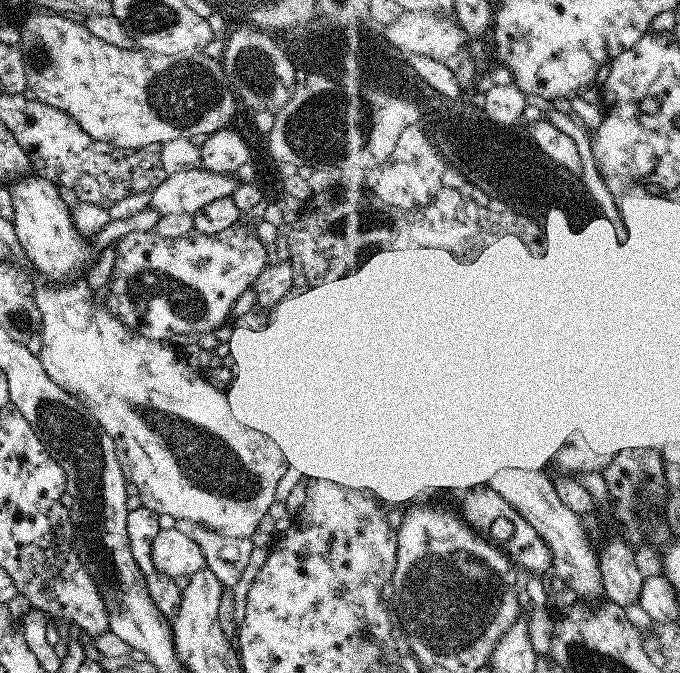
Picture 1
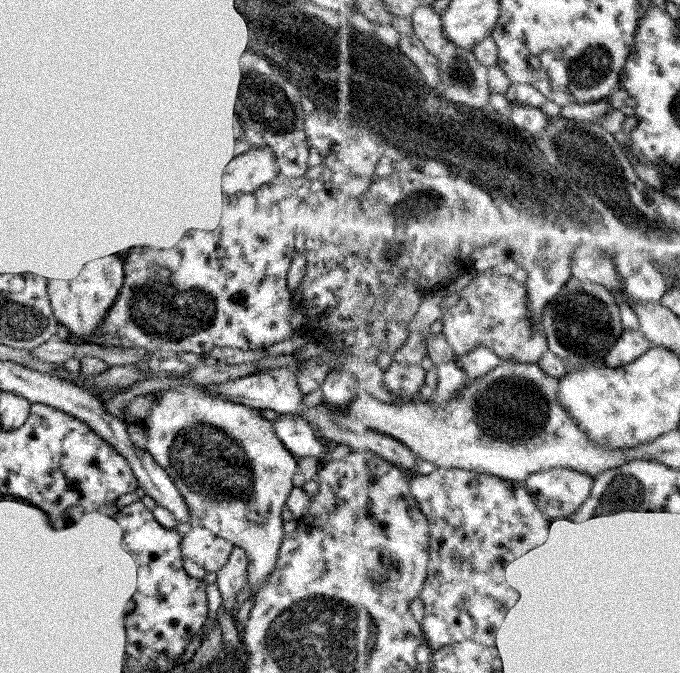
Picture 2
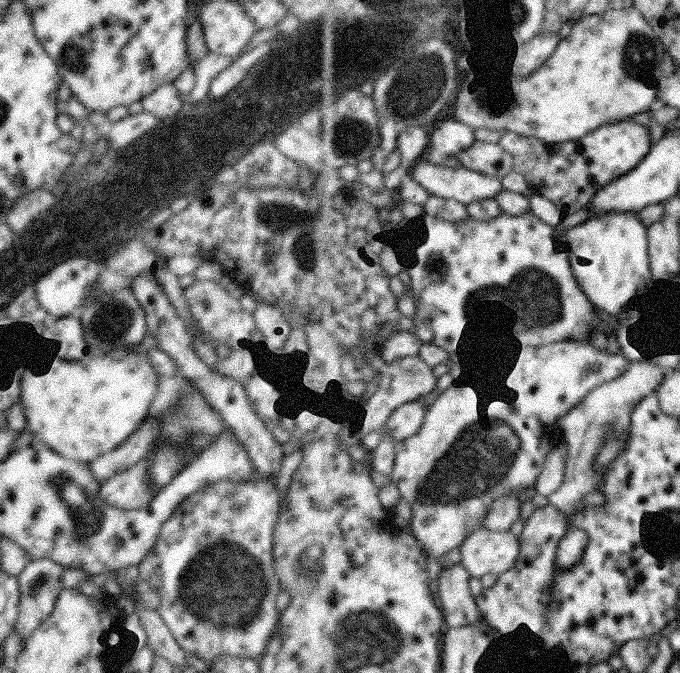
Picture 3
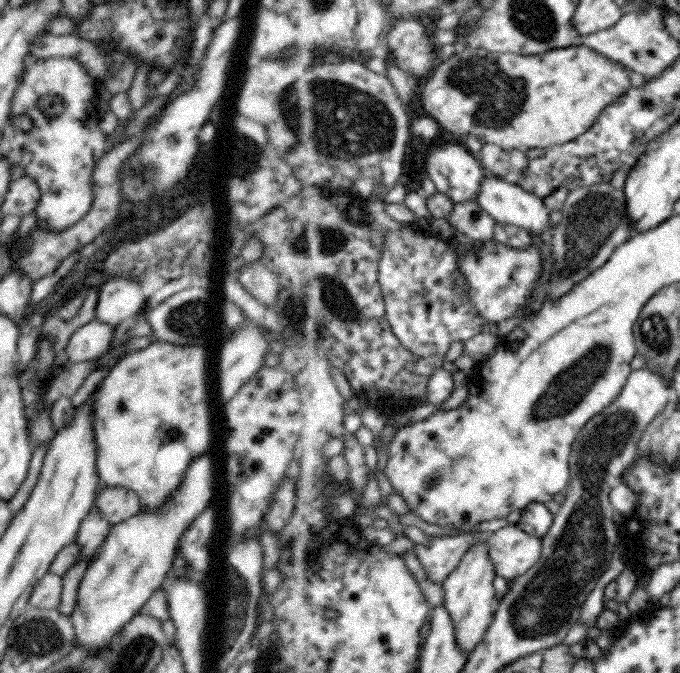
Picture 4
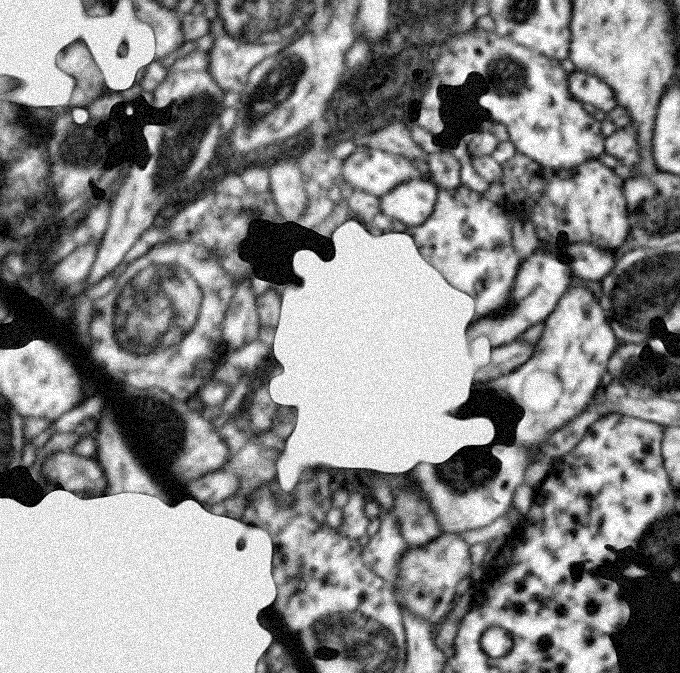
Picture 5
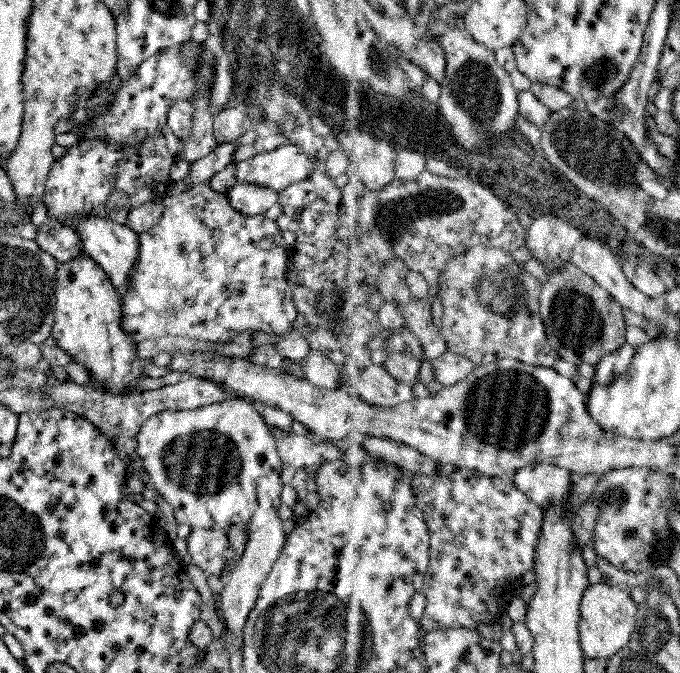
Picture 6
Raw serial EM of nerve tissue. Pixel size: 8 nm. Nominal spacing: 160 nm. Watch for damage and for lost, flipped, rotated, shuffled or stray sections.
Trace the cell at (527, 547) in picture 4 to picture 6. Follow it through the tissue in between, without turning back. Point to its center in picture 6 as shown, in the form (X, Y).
(209, 550)

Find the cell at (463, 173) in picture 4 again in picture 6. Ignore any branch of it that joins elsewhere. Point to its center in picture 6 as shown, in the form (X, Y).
(229, 125)

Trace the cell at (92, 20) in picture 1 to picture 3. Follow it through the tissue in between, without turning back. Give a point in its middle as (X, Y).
(522, 62)

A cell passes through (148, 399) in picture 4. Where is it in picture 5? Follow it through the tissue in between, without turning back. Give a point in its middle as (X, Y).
(29, 361)

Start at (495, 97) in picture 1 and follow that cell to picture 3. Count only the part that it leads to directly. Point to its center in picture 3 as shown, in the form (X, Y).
(164, 101)

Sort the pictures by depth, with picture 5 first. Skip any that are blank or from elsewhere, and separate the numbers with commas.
5, 6, 2, 3, 1, 4

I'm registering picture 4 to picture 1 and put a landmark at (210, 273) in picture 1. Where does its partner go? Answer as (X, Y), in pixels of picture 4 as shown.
(460, 272)

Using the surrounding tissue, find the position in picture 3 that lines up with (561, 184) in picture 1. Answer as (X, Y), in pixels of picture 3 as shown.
(118, 184)

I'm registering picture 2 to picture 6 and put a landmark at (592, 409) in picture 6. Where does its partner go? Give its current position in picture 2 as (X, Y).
(601, 410)

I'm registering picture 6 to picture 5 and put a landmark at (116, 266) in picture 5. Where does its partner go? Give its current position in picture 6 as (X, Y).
(544, 249)

